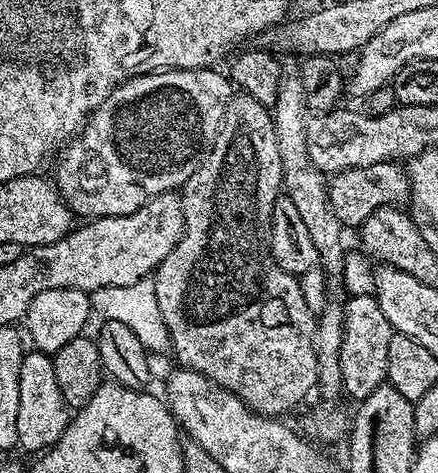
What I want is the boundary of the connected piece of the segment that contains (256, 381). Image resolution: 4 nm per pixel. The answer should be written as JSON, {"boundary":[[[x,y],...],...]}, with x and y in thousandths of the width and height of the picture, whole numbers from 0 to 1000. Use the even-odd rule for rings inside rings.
{"boundary":[[[539,199],[527,205],[511,235],[511,256],[502,273],[493,277],[493,296],[475,315],[475,328],[457,340],[457,347],[434,368],[434,376],[416,391],[411,414],[411,444],[420,452],[420,493],[388,537],[356,567],[345,586],[352,605],[352,622],[361,634],[361,655],[370,655],[370,681],[379,681],[384,700],[384,723],[390,751],[402,751],[402,770],[413,778],[432,778],[452,791],[461,791],[498,818],[530,829],[557,852],[564,863],[594,879],[619,879],[623,884],[646,882],[646,871],[676,863],[703,837],[710,820],[724,818],[721,791],[726,770],[721,765],[721,742],[717,740],[717,706],[721,704],[724,662],[699,647],[699,630],[689,630],[689,613],[678,586],[664,575],[644,571],[644,562],[630,558],[616,522],[616,493],[621,488],[621,444],[626,427],[644,410],[648,387],[648,353],[635,326],[635,292],[630,290],[630,260],[621,254],[621,239],[614,222],[589,216],[589,207],[571,207],[555,199]]]}

